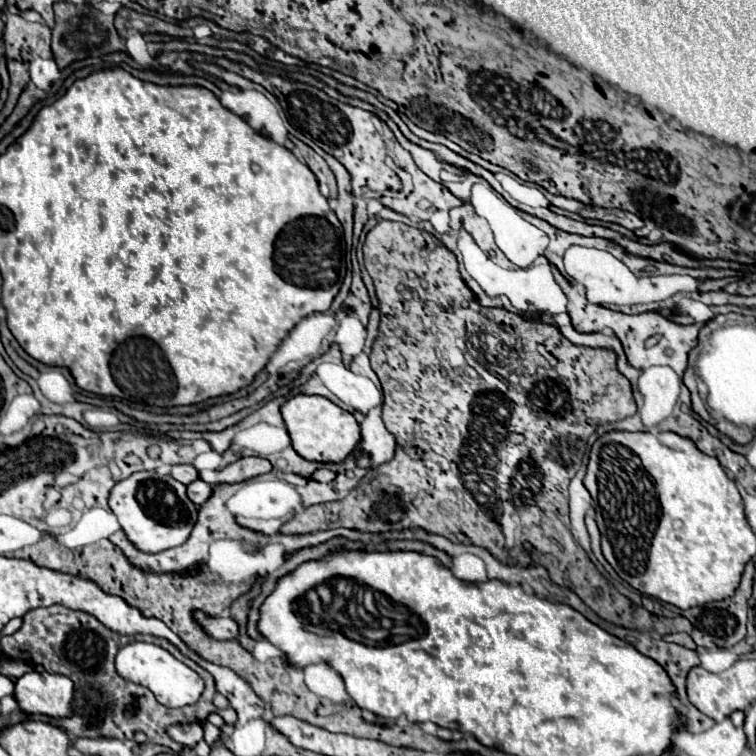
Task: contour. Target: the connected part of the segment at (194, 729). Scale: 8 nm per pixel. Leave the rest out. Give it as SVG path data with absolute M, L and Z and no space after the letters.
M191 723L191 725L171 725L167 729L167 735L173 741L177 741L177 743L181 743L185 747L193 747L197 741L203 739L203 729L201 729L199 723Z

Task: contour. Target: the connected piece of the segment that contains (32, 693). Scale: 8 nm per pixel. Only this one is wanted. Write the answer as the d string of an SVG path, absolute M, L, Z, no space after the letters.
M31 671L17 679L13 697L25 713L65 719L73 715L75 685L65 675Z

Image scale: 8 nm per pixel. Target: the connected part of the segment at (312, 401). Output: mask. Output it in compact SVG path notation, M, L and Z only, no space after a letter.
M295 395L293 399L289 399L281 407L281 415L283 415L285 427L287 427L289 435L291 435L293 449L301 457L305 457L309 461L341 463L361 443L361 429L359 429L357 419L349 411L337 407L335 403L331 403L325 397L319 397L319 395Z

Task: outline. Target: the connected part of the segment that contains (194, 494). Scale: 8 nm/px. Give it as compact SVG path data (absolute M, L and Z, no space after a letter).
M195 481L195 483L189 485L187 489L189 489L189 499L191 499L195 505L203 505L203 503L213 495L213 487L207 485L205 481Z

